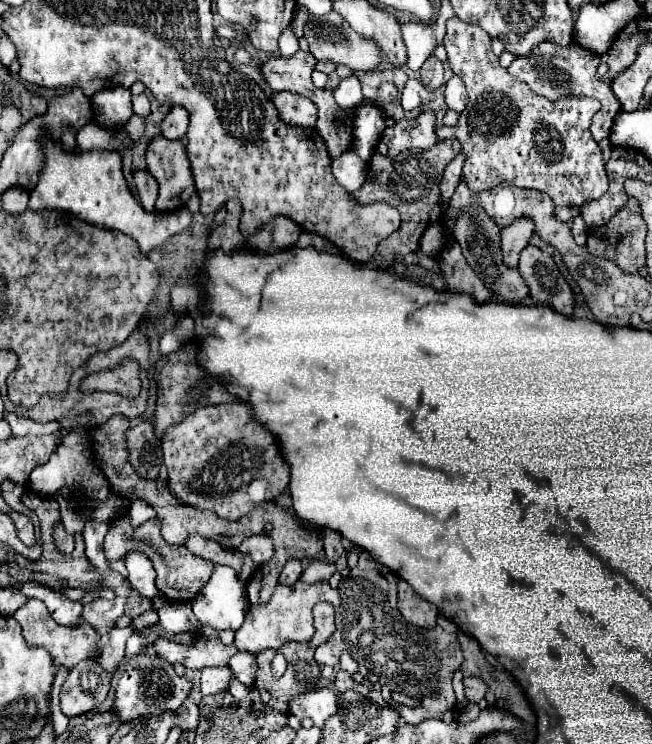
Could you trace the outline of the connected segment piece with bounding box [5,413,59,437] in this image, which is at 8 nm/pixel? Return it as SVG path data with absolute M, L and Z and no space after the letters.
M5 413L5 419L9 421L11 425L11 435L13 437L23 437L23 435L49 435L53 431L59 429L57 423L35 423L31 419L23 419L23 417L17 417L15 413Z

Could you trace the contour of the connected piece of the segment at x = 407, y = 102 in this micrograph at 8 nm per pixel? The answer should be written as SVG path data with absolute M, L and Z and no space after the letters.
M409 79L403 87L403 93L401 93L403 109L411 111L423 103L427 103L427 89L421 85L419 79Z

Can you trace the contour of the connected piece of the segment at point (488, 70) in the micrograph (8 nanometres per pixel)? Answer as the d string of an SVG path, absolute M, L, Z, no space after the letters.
M457 17L447 21L443 45L447 49L451 71L463 71L461 79L467 87L469 103L455 127L437 127L437 137L461 141L463 153L467 155L467 161L463 165L463 179L471 191L477 193L491 189L499 183L509 183L521 189L537 189L549 193L555 203L557 219L565 223L573 221L573 217L581 213L583 203L599 199L607 191L609 179L605 173L601 149L589 133L591 117L599 111L599 101L591 97L561 97L557 101L549 101L533 93L527 83L511 77L509 71L499 65L499 57L491 49L491 37L483 29Z

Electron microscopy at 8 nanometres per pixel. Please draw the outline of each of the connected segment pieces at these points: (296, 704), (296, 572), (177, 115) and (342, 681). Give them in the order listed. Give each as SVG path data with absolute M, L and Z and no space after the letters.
M317 689L295 697L289 707L295 717L309 717L317 727L323 727L325 721L339 711L339 697L335 697L333 689Z
M297 559L287 561L287 565L283 567L283 571L279 575L279 583L281 585L293 585L301 577L301 571L303 571L303 567L301 567L301 563Z
M173 105L167 117L161 121L161 133L167 139L183 139L189 125L189 113L181 105Z
M343 669L341 671L337 671L337 675L335 675L335 689L337 691L349 691L349 689L357 689L357 683L353 681L353 677L349 675L349 673L345 673Z

